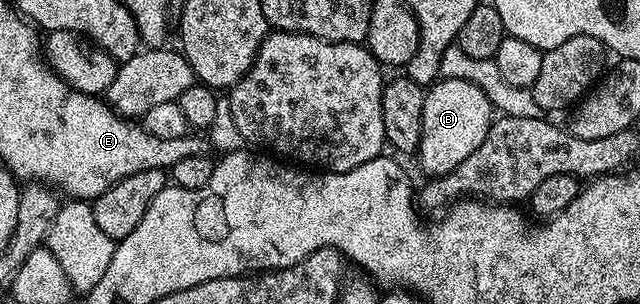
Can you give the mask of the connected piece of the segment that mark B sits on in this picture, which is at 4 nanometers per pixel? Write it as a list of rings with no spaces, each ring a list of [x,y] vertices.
[[[439,79],[429,86],[424,99],[422,138],[416,154],[426,175],[443,177],[448,171],[460,167],[460,163],[484,143],[495,113],[488,95],[476,83],[464,79]]]

